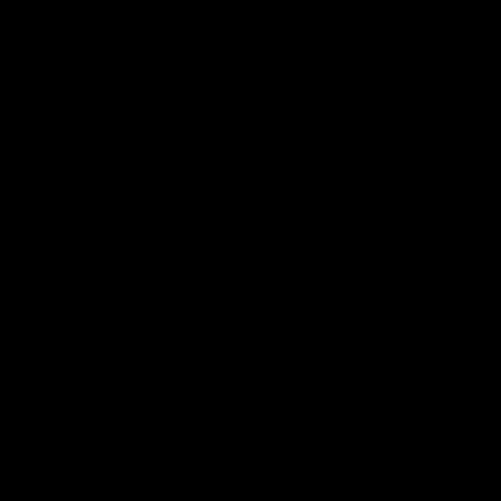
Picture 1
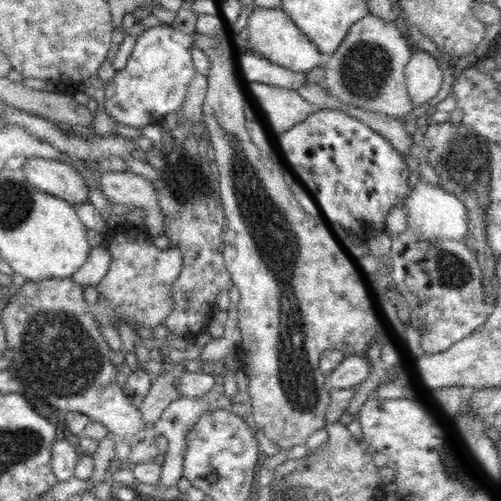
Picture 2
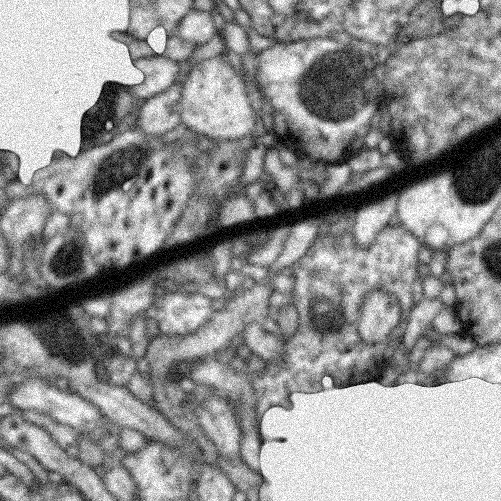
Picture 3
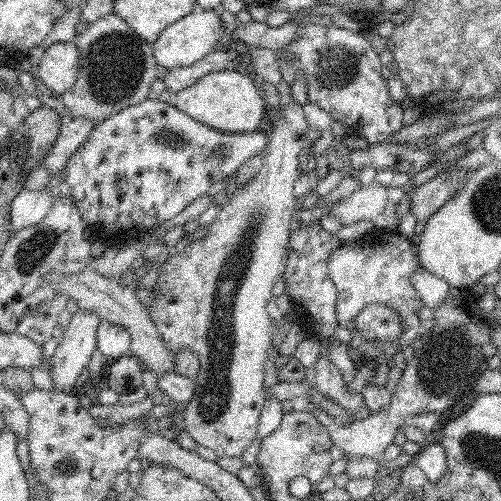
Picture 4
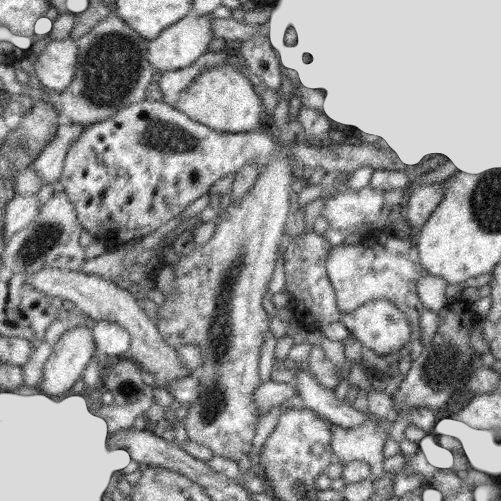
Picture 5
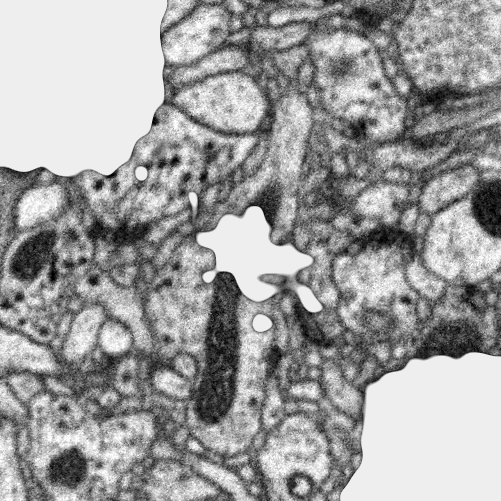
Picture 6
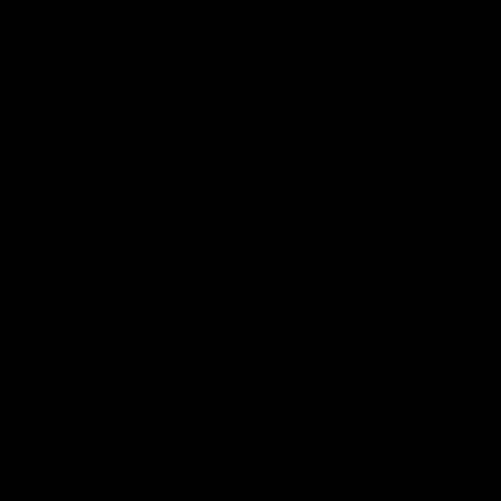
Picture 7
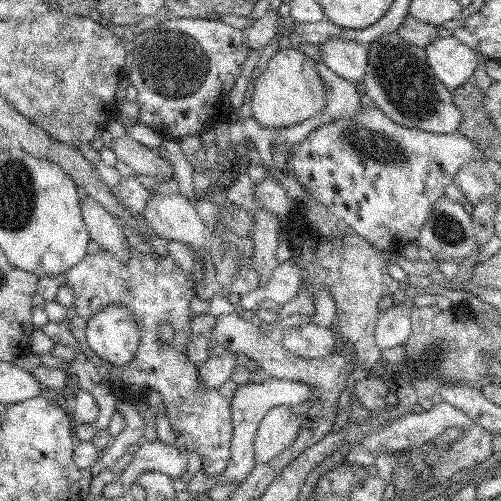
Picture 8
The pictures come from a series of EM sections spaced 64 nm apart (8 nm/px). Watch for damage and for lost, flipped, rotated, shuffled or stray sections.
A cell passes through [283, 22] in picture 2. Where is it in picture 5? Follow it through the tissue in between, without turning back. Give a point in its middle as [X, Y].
[181, 44]

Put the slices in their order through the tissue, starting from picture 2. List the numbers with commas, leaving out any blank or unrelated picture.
2, 6, 4, 5, 8, 3

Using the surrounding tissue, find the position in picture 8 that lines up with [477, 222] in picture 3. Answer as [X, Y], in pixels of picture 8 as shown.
[12, 248]

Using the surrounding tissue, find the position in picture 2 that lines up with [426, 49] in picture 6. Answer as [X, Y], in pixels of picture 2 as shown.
[90, 41]

